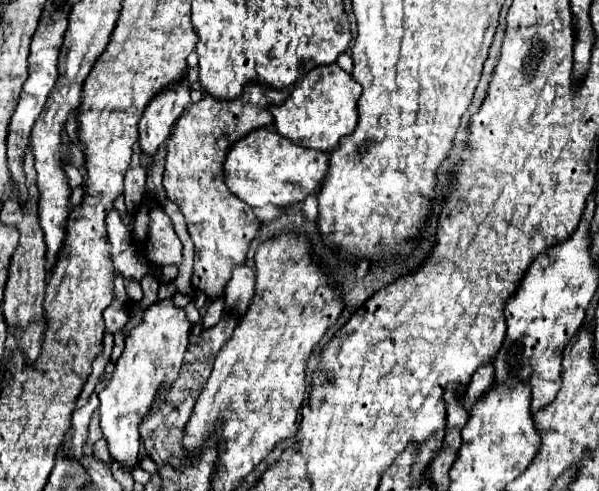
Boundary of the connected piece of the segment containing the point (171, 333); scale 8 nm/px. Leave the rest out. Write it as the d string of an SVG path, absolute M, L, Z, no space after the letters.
M171 298L155 302L145 310L143 324L135 326L125 336L125 350L115 362L115 372L105 390L99 394L99 420L101 432L107 440L109 452L123 470L133 472L137 468L137 456L141 446L139 426L153 410L157 398L171 388L179 376L181 360L187 348L191 324L185 318L185 310L175 308Z

